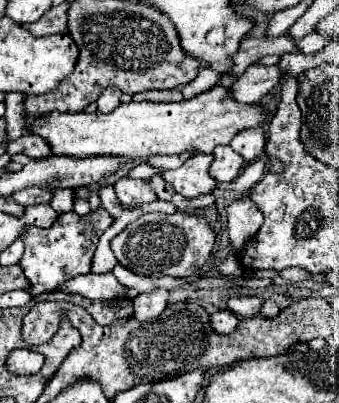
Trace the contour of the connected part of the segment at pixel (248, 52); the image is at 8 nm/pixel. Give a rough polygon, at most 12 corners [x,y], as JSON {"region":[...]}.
{"region":[[290,33],[246,37],[228,73],[244,69],[266,55],[300,53]]}

